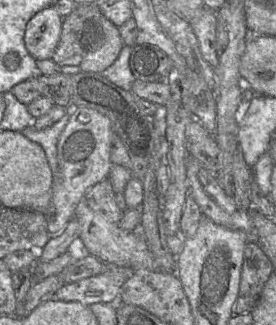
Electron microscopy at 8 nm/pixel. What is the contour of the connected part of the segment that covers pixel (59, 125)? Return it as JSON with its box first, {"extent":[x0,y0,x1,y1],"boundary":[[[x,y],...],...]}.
{"extent":[22,104,78,180],"boundary":[[[73,104],[68,106],[66,108],[65,115],[49,128],[38,131],[32,125],[30,125],[22,131],[24,136],[35,143],[40,144],[43,148],[52,172],[53,180],[57,179],[59,174],[57,143],[71,115],[76,111],[77,108],[78,107]]]}

